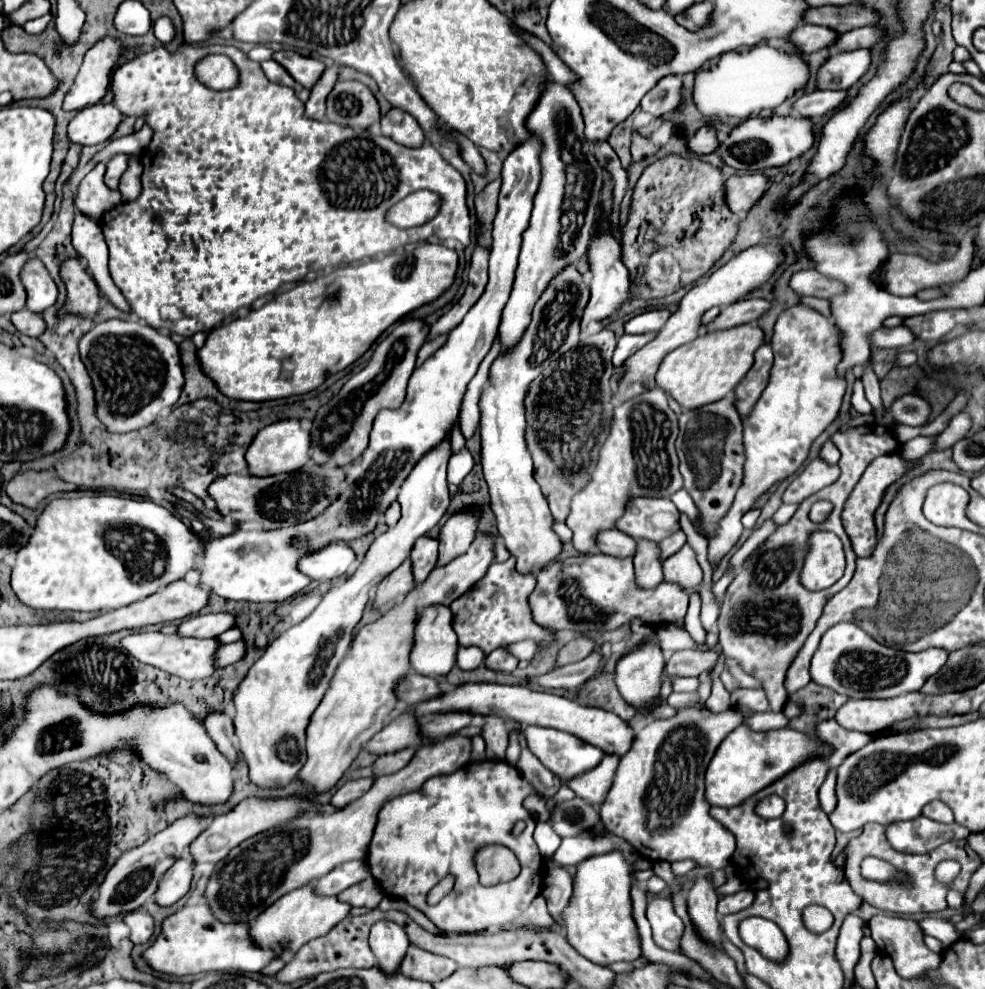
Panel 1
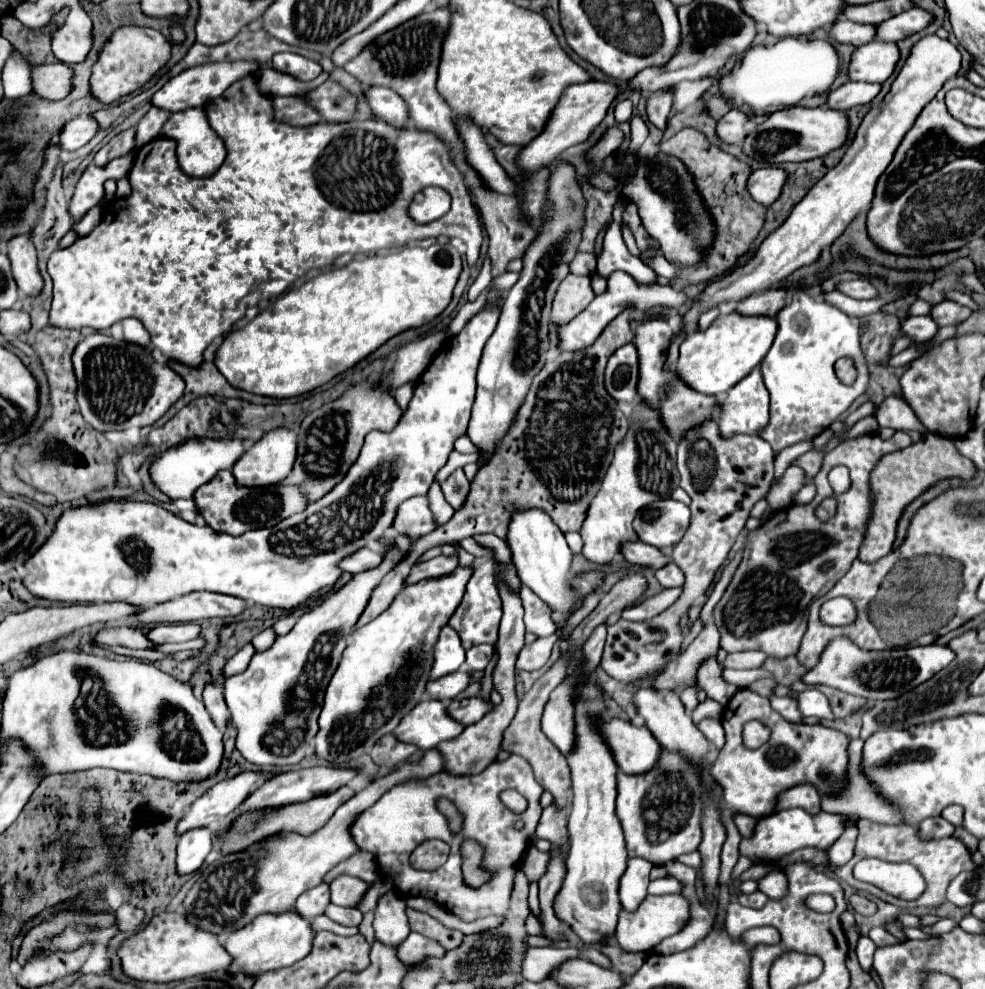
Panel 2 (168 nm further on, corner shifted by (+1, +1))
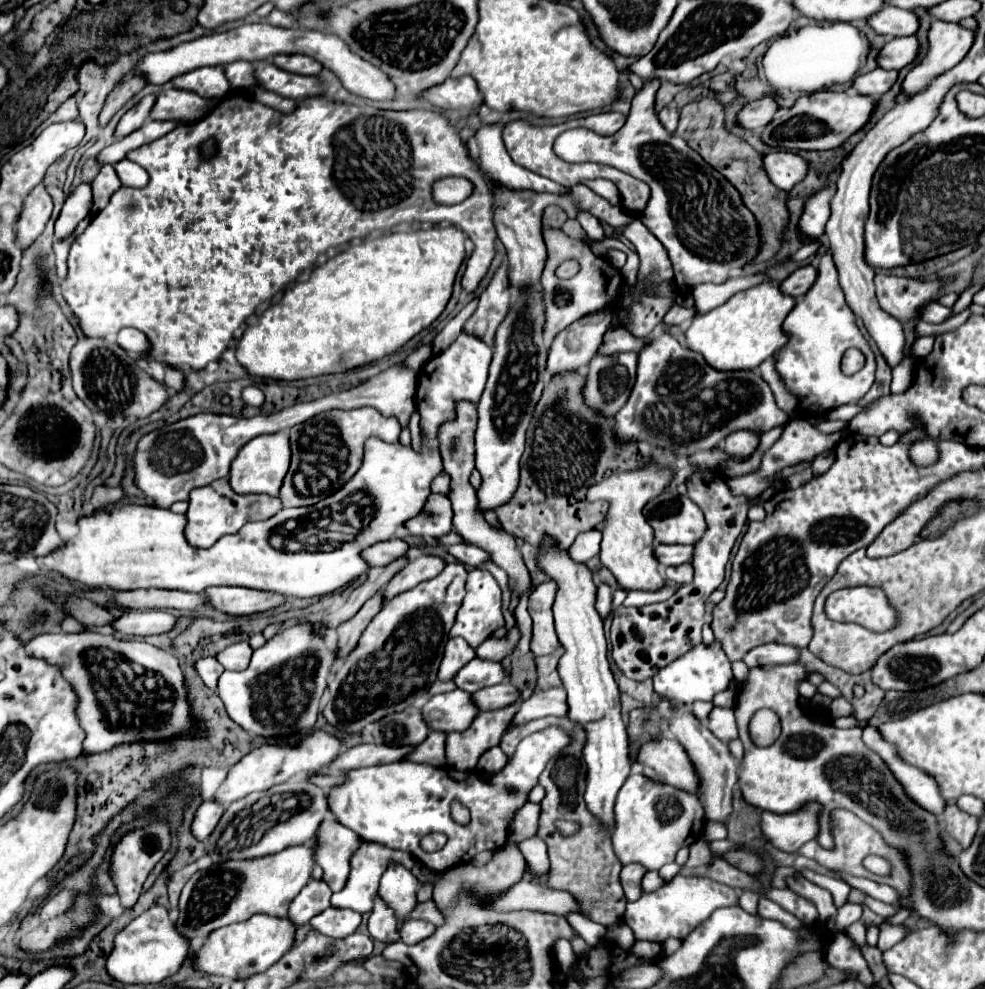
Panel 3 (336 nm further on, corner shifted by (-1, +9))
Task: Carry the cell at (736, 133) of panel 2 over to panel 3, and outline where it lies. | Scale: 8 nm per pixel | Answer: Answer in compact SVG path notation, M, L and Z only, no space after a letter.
M765 96L765 98L749 102L739 112L737 122L743 128L749 128L749 130L761 130L761 128L765 128L765 124L769 124L773 120L777 110L779 110L779 104L775 102L775 98L773 96Z

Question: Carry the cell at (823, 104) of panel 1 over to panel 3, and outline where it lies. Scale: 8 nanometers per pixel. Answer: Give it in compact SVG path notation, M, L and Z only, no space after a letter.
M877 68L869 74L861 74L855 78L853 82L853 90L857 90L859 94L865 94L865 96L873 96L873 98L879 98L881 94L885 94L897 80L899 72L897 70L883 70L883 68Z

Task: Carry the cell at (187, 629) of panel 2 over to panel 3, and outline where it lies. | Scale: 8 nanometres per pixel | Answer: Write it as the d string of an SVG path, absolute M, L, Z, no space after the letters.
M131 610L121 614L111 624L117 634L123 638L129 636L147 636L147 634L165 634L175 626L175 616L163 610Z

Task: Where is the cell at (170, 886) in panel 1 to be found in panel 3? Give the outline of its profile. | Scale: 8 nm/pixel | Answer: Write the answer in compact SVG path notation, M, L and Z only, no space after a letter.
M205 800L197 808L197 814L195 814L195 820L193 820L193 826L191 826L193 836L199 838L199 840L205 840L209 836L209 832L213 832L213 828L221 820L223 812L225 812L223 804L215 802L215 800Z

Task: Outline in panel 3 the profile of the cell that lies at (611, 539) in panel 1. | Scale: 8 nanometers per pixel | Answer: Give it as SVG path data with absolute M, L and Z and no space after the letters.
M657 544L655 554L661 562L663 568L667 566L679 566L685 562L693 560L693 548L691 546L667 546L667 544Z

